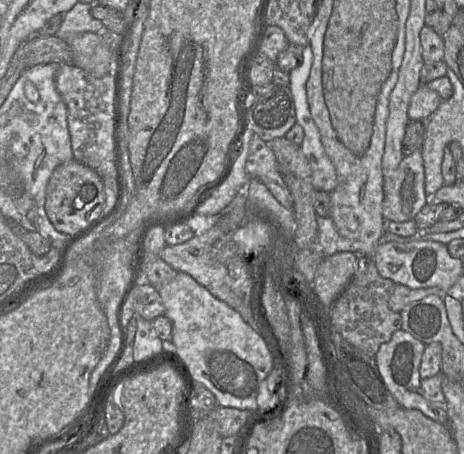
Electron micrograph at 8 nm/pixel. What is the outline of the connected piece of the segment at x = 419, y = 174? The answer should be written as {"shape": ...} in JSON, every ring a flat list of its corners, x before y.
{"shape":[[422,148,404,157,397,169,383,182,383,217,387,221,414,220,427,204]]}

